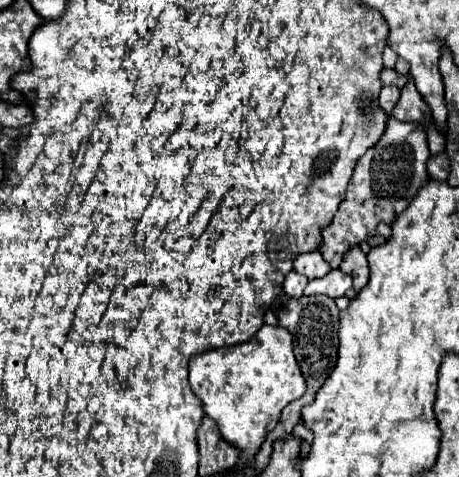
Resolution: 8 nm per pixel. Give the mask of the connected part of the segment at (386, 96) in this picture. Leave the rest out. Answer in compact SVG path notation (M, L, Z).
M383 86L383 90L381 90L381 94L379 94L379 102L381 102L381 108L385 110L385 112L391 112L393 110L393 106L397 104L397 100L399 100L399 88L397 86Z

